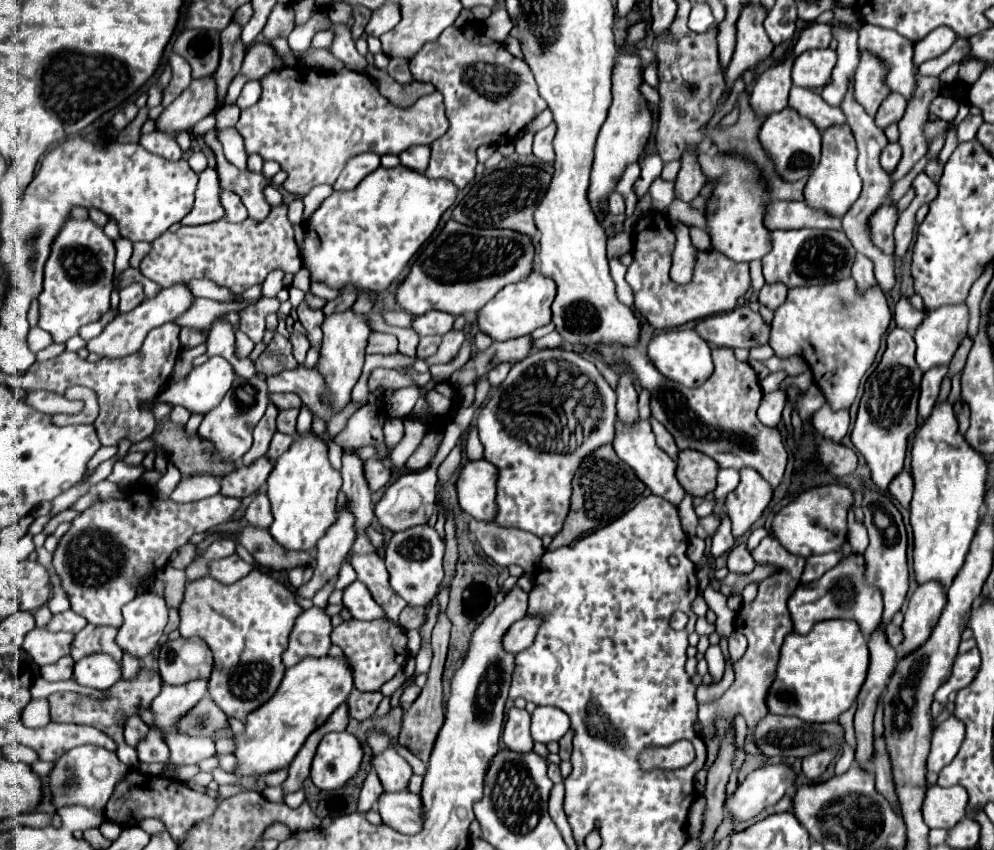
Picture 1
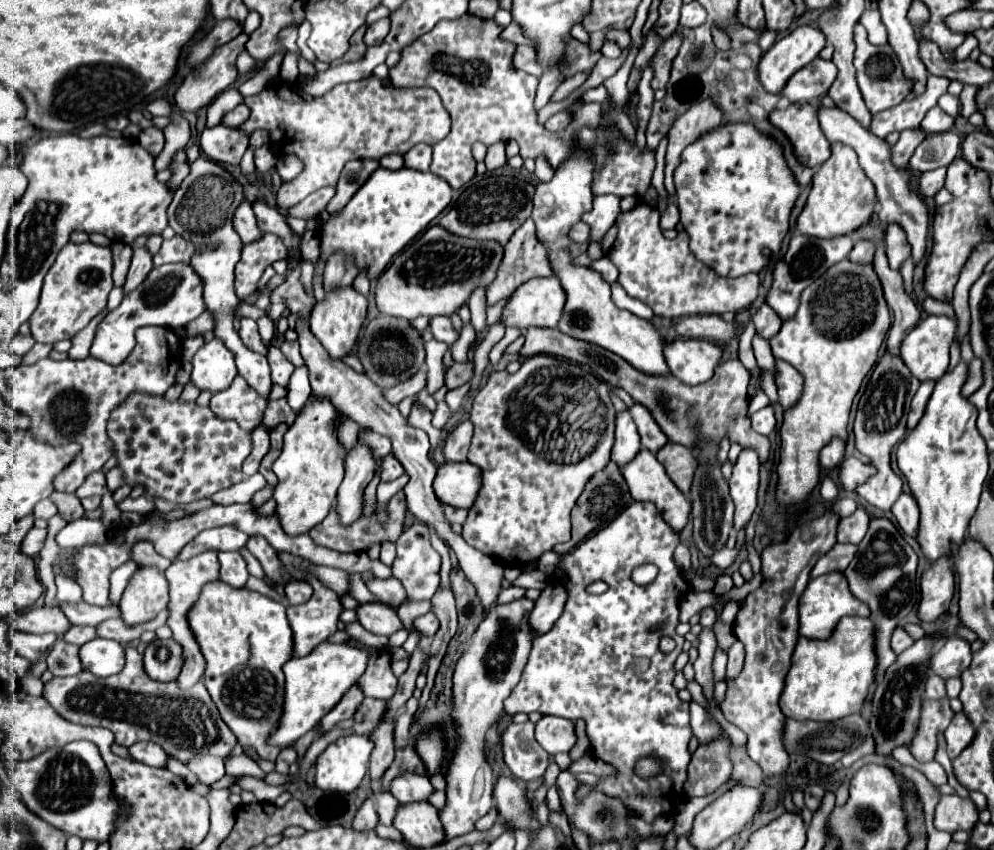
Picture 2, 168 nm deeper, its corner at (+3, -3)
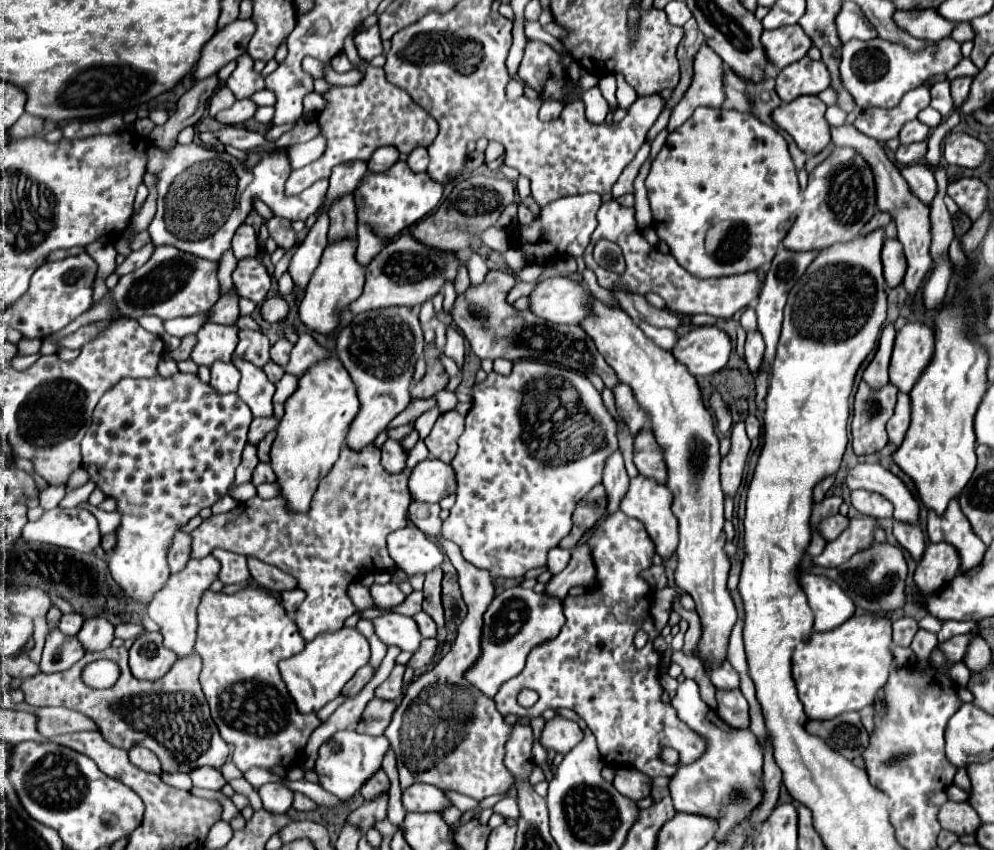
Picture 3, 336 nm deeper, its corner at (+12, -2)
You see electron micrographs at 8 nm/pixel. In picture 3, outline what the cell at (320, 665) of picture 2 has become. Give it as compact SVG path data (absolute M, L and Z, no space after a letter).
M342 628L336 634L320 634L320 638L308 642L300 654L282 660L280 674L298 712L310 714L318 712L324 704L334 700L344 688L344 684L354 676L354 672L368 662L368 658L368 640L360 632L356 632L356 628Z

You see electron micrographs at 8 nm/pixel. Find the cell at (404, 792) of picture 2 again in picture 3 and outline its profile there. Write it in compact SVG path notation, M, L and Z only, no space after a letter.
M412 784L402 790L402 804L408 812L440 812L450 802L444 792L430 784Z

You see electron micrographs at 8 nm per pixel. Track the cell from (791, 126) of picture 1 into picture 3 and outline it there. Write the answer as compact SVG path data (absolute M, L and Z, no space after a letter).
M800 96L772 112L772 120L786 130L798 148L814 156L830 142L830 124L824 118L826 104L818 96Z

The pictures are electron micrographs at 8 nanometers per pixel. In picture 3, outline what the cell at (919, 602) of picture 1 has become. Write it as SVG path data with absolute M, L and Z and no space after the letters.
M944 542L928 544L914 572L916 588L922 594L938 594L958 574L958 562L952 546Z

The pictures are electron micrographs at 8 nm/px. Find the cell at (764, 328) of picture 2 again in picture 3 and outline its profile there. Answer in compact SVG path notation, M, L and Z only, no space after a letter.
M750 330L746 336L746 364L750 368L752 374L756 374L760 362L762 362L762 354L764 354L764 340L762 334L758 330Z

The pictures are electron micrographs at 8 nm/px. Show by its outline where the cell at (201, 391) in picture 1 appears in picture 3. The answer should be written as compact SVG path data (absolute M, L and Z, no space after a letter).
M204 324L196 334L196 346L190 354L196 366L210 368L214 362L230 362L238 342L238 328Z

